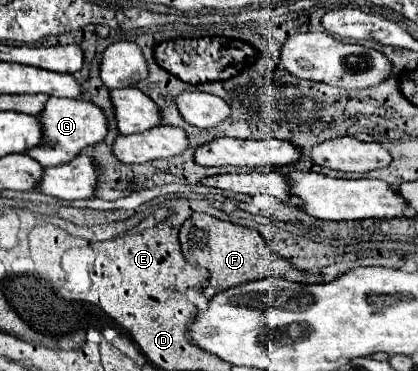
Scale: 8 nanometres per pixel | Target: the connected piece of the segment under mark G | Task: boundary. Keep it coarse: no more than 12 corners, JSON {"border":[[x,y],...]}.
{"border":[[50,97],[44,141],[44,167],[64,165],[104,141],[106,113],[92,101]]}

